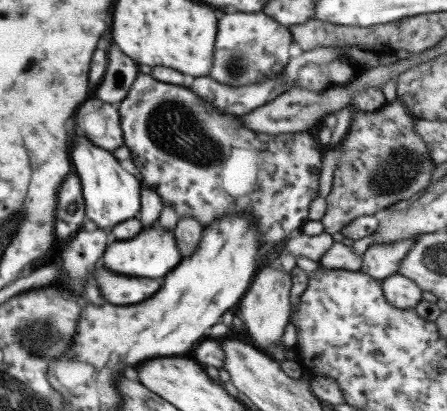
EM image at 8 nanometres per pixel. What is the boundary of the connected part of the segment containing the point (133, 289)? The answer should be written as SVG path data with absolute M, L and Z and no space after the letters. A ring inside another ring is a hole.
M98 264L94 272L96 280L100 282L100 290L104 298L112 304L138 304L142 300L148 300L154 296L162 282L160 280L144 280L144 278L128 278L128 276L116 276Z

